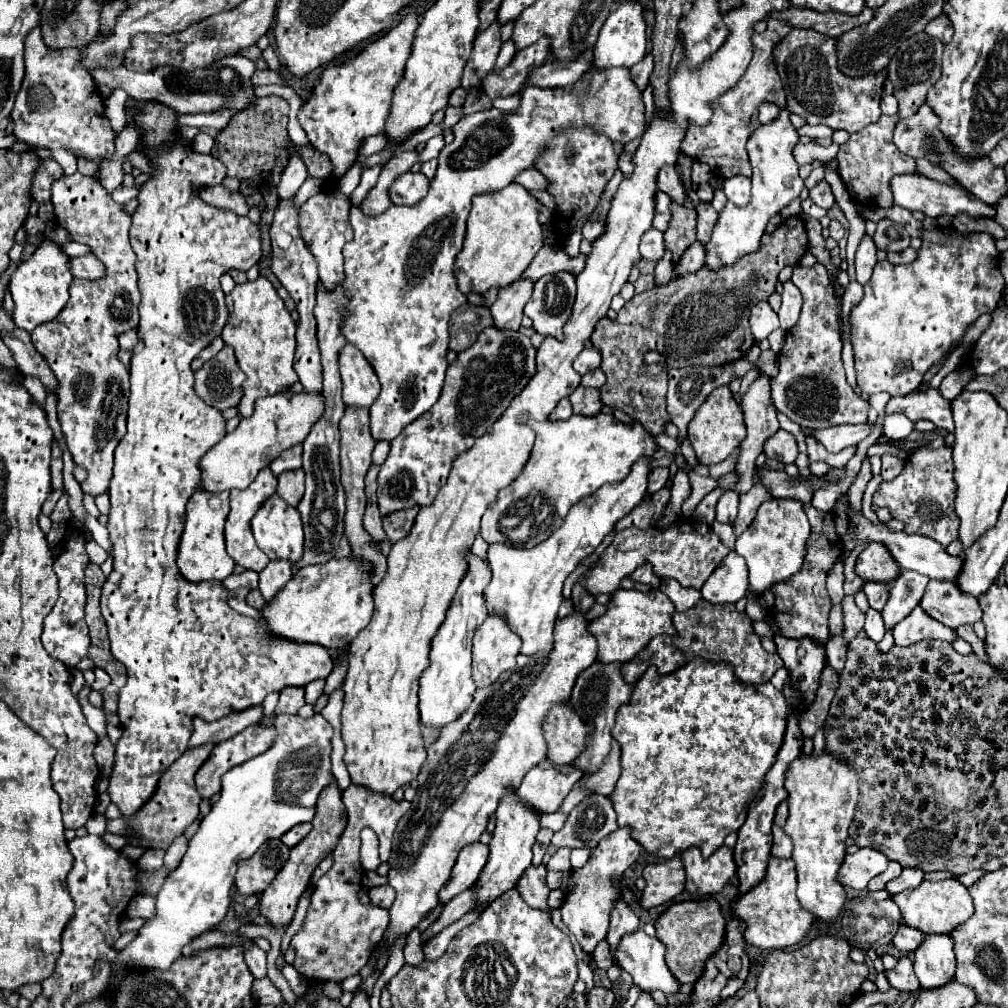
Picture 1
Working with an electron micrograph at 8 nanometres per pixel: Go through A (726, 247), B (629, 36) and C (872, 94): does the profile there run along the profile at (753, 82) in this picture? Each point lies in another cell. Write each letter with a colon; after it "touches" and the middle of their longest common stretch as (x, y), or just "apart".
A: touches (747, 152)
B: apart
C: touches (778, 71)

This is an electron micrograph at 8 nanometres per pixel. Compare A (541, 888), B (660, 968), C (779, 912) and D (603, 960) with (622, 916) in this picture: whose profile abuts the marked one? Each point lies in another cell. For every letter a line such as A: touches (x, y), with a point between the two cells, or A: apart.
A: apart
B: touches (624, 934)
C: apart
D: touches (609, 945)

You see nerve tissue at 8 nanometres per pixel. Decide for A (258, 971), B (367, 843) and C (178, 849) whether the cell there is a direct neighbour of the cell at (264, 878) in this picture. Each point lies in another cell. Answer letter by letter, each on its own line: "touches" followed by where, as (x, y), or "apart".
A: apart
B: apart
C: apart

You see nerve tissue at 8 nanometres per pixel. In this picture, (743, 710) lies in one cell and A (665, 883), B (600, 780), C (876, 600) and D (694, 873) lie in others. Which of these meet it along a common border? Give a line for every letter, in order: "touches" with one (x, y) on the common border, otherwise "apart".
A: touches (671, 858)
B: touches (619, 764)
C: apart
D: touches (700, 851)

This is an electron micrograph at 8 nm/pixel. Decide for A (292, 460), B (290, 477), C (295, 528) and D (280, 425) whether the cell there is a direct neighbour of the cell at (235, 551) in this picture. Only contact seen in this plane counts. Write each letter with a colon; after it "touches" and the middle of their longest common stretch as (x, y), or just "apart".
A: touches (272, 471)
B: touches (276, 485)
C: touches (251, 530)
D: touches (250, 483)

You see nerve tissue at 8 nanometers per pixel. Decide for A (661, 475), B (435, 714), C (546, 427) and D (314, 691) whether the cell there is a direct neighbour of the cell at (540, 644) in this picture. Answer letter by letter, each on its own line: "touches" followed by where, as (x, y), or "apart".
A: touches (647, 480)
B: touches (487, 584)
C: touches (571, 508)
D: apart

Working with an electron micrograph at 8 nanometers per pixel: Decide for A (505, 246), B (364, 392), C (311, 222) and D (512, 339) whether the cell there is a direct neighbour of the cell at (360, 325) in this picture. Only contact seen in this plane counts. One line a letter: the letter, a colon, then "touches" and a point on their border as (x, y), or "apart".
A: touches (465, 226)
B: touches (372, 368)
C: touches (346, 243)
D: touches (428, 409)

